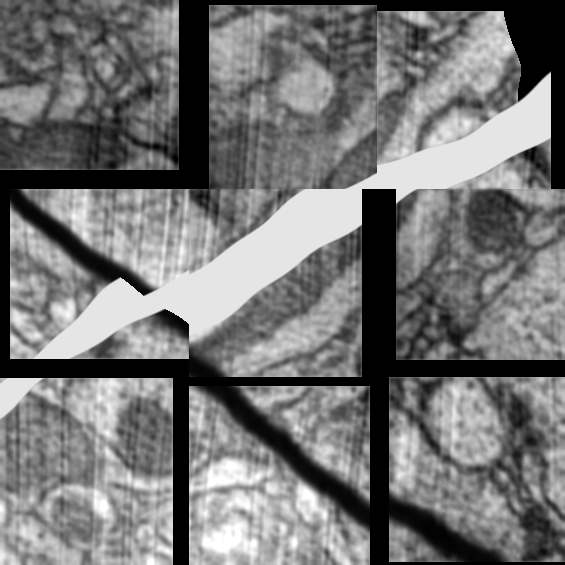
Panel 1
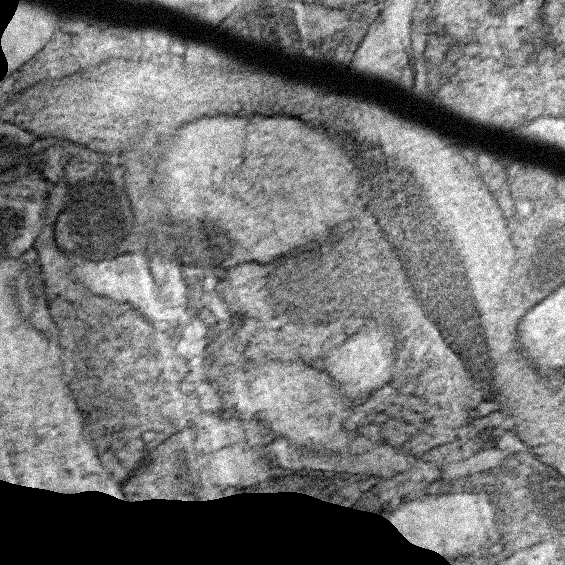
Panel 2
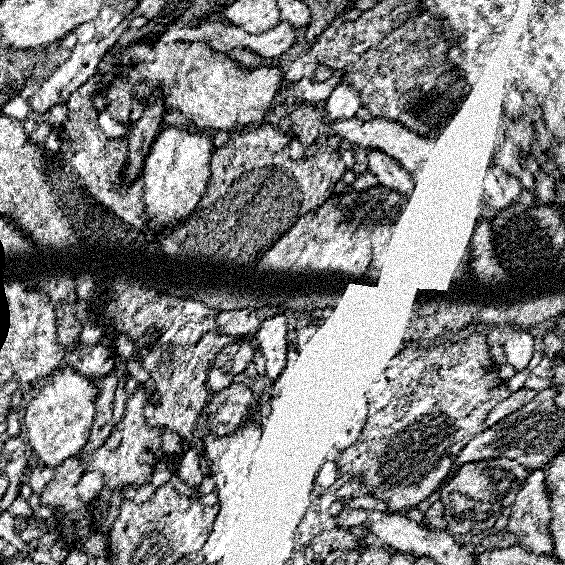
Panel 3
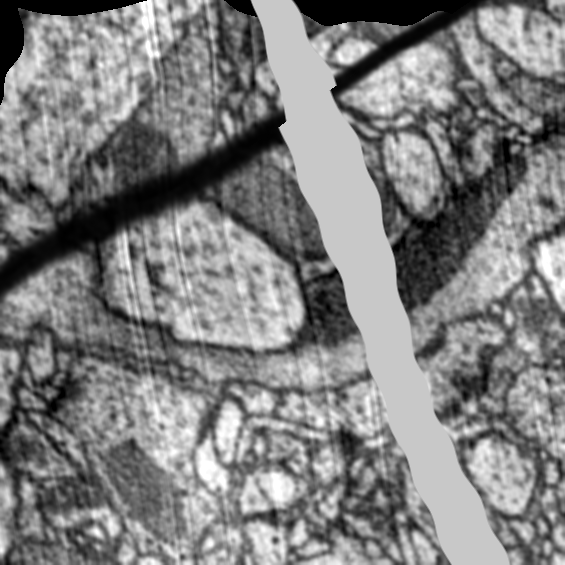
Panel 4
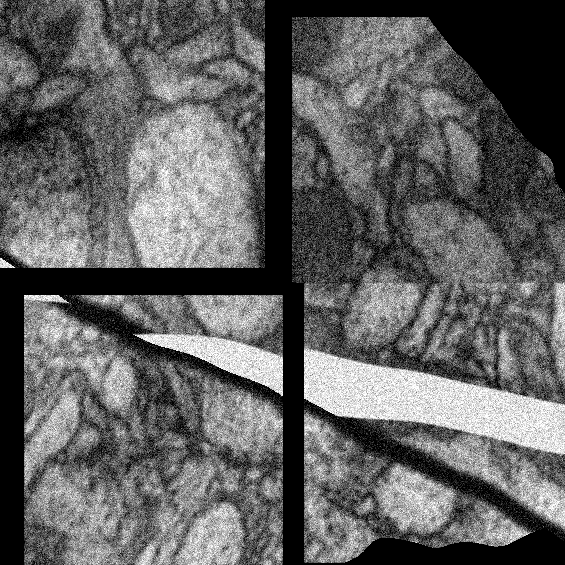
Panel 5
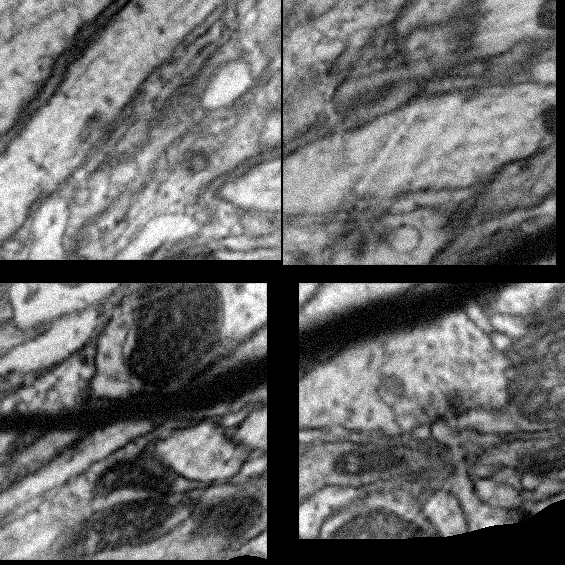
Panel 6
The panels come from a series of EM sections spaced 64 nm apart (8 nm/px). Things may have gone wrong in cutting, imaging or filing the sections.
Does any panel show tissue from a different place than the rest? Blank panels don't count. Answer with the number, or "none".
6

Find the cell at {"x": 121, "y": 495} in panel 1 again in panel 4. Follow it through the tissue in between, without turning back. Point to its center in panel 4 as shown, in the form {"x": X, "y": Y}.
{"x": 125, "y": 555}

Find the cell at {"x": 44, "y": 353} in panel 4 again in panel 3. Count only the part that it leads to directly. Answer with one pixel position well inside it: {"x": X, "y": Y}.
{"x": 518, "y": 349}

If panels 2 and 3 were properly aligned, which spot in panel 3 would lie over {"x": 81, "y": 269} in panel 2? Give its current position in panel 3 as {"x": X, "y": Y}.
{"x": 524, "y": 189}

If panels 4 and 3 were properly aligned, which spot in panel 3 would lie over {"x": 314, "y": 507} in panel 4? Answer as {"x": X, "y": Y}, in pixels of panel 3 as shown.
{"x": 192, "y": 438}

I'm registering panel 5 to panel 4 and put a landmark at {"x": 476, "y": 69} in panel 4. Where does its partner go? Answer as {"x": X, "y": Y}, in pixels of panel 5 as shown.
{"x": 520, "y": 285}

